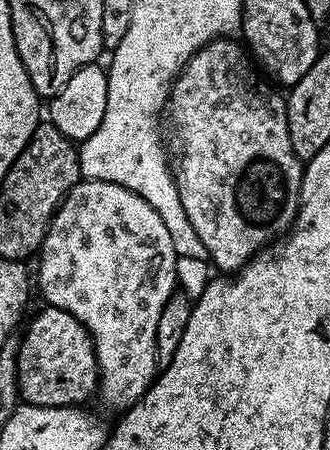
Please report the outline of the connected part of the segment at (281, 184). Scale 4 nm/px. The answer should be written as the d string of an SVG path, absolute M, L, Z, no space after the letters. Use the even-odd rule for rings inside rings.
M230 37L215 38L208 46L203 47L202 50L198 50L187 62L187 67L175 79L171 87L171 97L169 99L171 126L175 129L175 142L179 145L179 166L177 162L173 173L175 175L175 181L179 184L181 204L185 208L185 214L189 216L189 222L193 224L193 228L197 228L197 236L201 236L201 244L205 244L207 258L214 265L216 262L223 269L220 271L223 272L240 270L264 246L272 245L276 239L286 235L292 229L295 215L299 213L299 193L301 192L303 172L305 169L304 163L293 152L293 140L289 140L286 97L282 93L280 95L278 94L280 91L253 65L248 51L238 41L236 42Z

